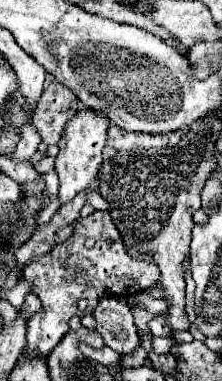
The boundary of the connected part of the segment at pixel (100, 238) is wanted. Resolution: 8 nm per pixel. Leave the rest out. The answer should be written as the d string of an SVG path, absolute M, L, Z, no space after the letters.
M95 211L89 217L79 219L69 239L51 251L51 263L47 263L47 257L33 261L25 267L23 277L29 281L31 293L35 293L43 303L43 309L29 319L27 351L35 353L39 349L39 353L49 355L49 351L69 331L69 319L81 313L77 305L79 299L87 301L87 311L93 311L103 297L129 297L159 283L161 271L151 255L133 259L127 253L111 215L107 211Z

